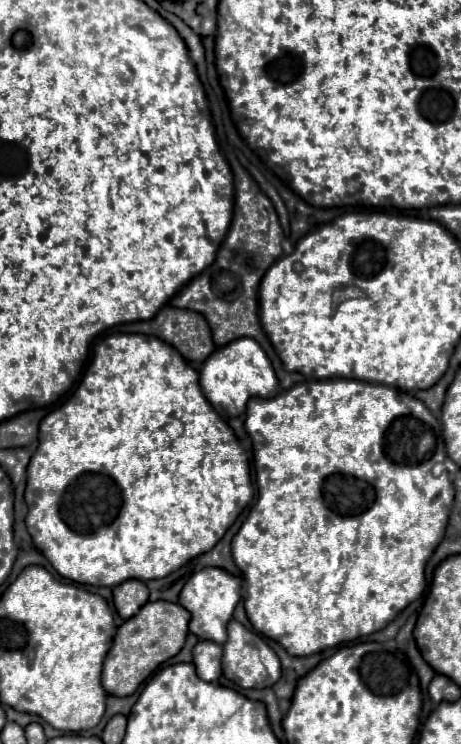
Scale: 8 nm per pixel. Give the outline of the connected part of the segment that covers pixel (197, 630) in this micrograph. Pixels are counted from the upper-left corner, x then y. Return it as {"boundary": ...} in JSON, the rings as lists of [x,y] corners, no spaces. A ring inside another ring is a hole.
{"boundary":[[[205,567],[193,573],[179,593],[179,603],[191,613],[189,633],[203,641],[225,643],[227,641],[227,623],[233,617],[233,609],[241,599],[241,577],[227,573],[221,567]]]}

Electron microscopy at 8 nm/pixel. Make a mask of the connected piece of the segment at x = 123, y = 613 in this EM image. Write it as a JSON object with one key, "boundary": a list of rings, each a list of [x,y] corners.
{"boundary":[[[123,581],[121,585],[113,587],[113,603],[121,619],[133,617],[149,599],[149,591],[143,581]]]}

